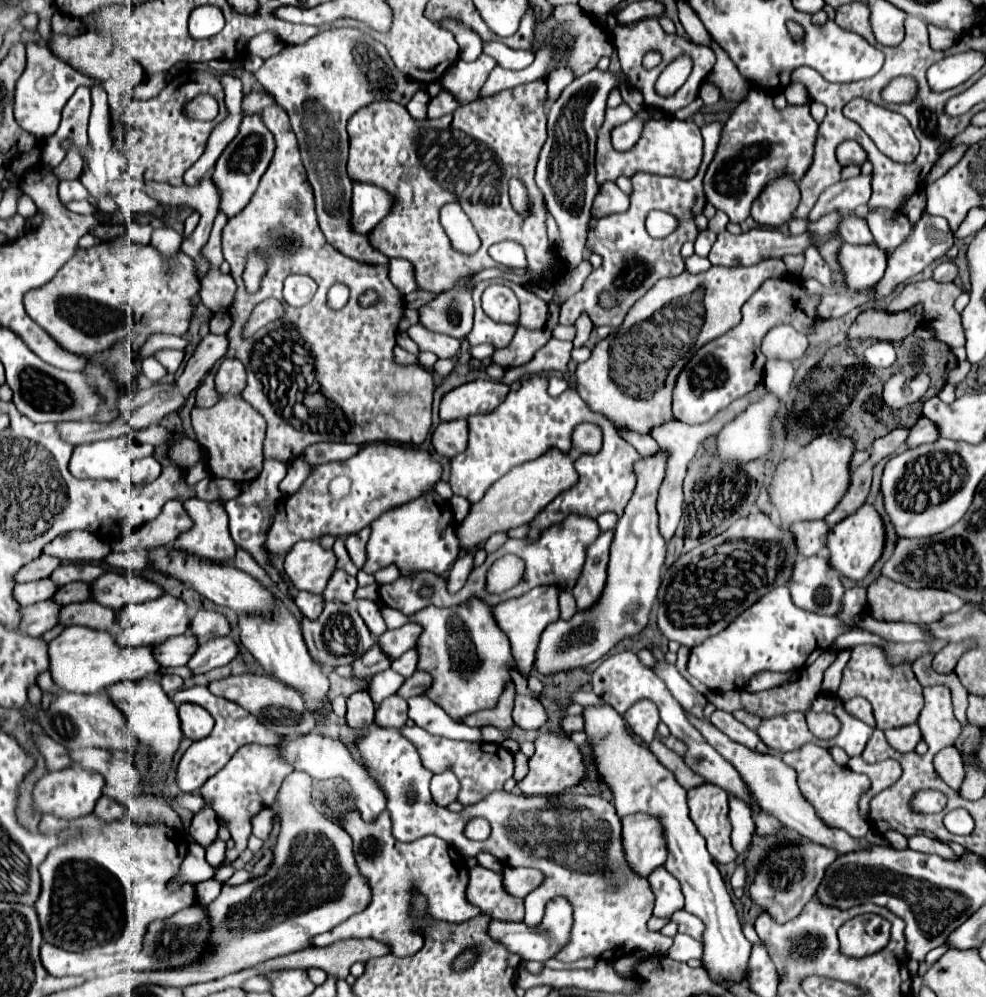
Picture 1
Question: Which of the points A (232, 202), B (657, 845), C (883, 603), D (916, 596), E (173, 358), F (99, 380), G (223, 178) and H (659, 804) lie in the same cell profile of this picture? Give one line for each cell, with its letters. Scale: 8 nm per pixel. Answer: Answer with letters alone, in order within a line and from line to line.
A G
B
C D
E
F
H

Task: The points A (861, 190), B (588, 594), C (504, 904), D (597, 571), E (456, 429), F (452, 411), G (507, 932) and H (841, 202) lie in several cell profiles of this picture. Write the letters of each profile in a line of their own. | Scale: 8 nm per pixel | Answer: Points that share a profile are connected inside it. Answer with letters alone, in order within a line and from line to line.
A H
B D
C
E
F
G

